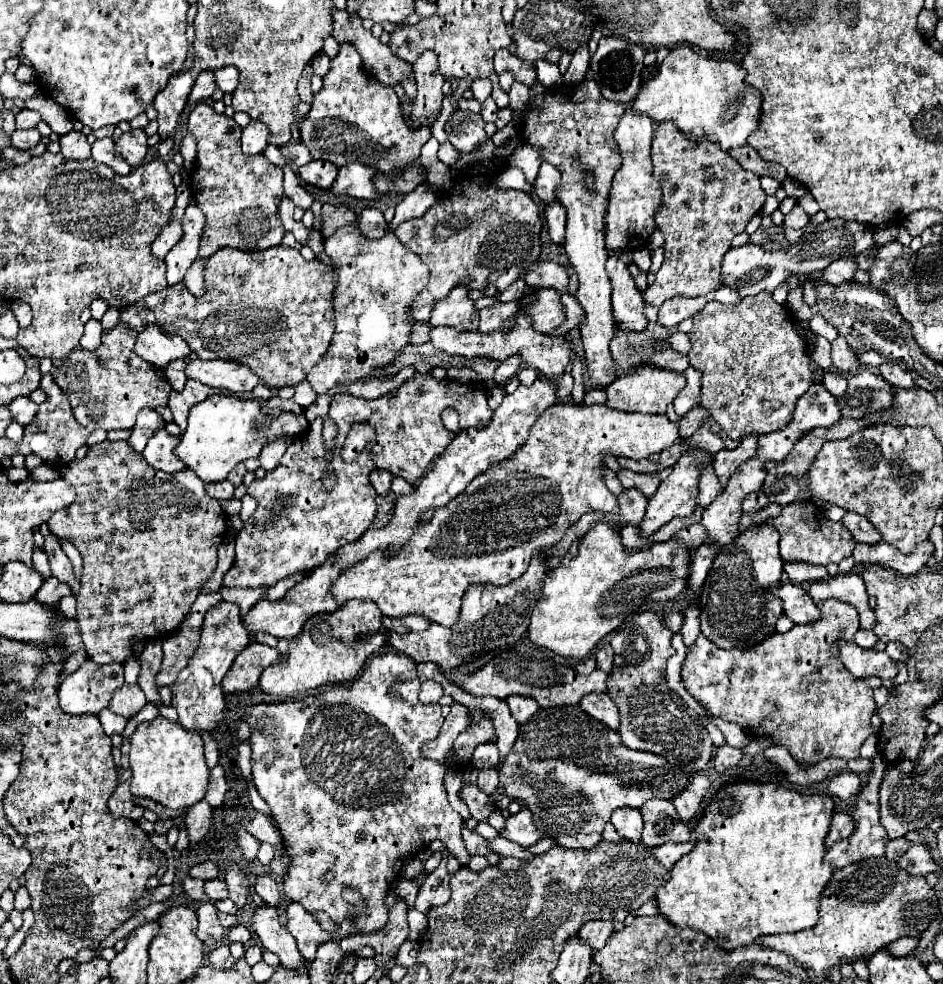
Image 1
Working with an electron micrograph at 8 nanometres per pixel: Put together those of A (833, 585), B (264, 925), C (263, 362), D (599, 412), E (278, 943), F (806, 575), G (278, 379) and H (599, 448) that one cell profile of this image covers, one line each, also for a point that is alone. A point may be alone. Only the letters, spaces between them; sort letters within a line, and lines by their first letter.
A
B E
C G
D H
F

